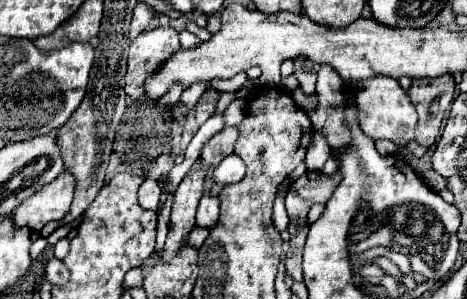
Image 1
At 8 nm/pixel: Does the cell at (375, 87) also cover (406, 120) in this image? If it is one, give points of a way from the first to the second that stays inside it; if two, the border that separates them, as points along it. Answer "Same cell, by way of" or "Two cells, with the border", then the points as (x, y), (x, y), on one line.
Same cell, by way of (382, 109)

